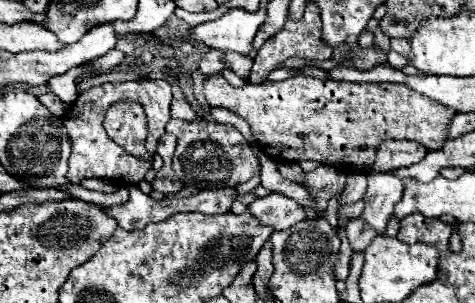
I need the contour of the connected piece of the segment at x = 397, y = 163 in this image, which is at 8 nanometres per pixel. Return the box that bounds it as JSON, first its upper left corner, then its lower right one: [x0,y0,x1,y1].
[372,140,426,172]

